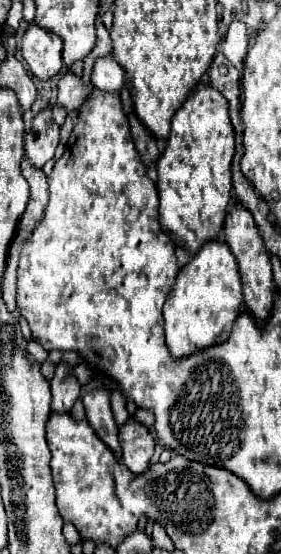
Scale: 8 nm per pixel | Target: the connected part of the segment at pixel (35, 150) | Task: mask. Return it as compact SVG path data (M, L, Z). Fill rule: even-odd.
M42 111L32 119L32 127L24 137L26 159L34 169L42 169L46 161L54 157L56 145L60 141L60 127L52 121L50 111Z

